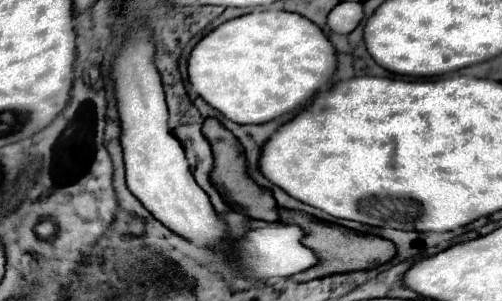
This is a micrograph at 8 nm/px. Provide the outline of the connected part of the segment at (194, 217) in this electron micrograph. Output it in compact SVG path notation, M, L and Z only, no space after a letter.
M138 29L130 35L128 43L114 61L128 189L158 221L162 221L162 225L170 227L176 235L198 247L220 249L230 235L228 223L216 213L206 191L194 181L184 147L168 129L168 109L162 81L152 63L152 55L154 45L150 43L150 33L146 29Z

